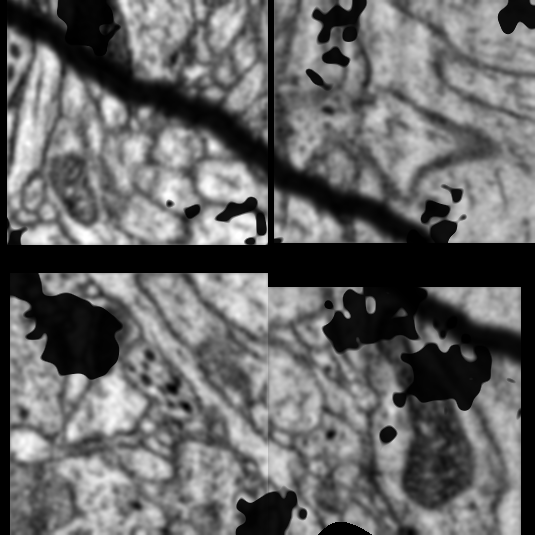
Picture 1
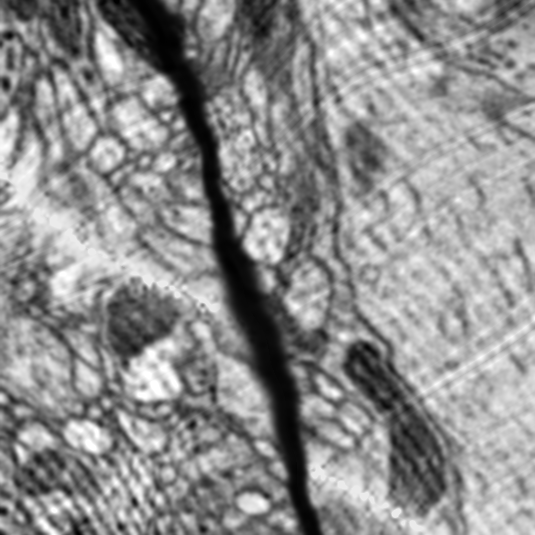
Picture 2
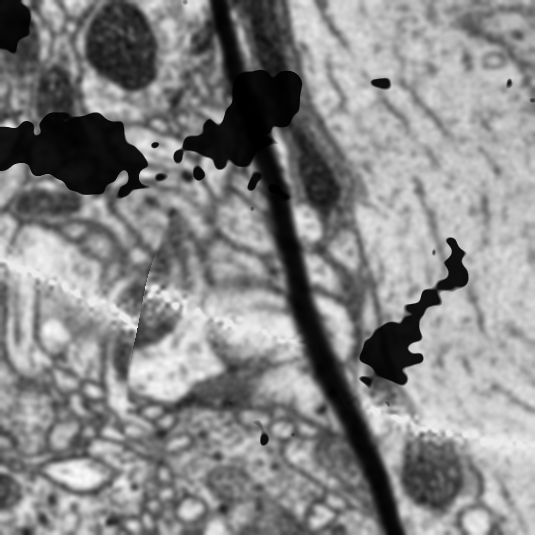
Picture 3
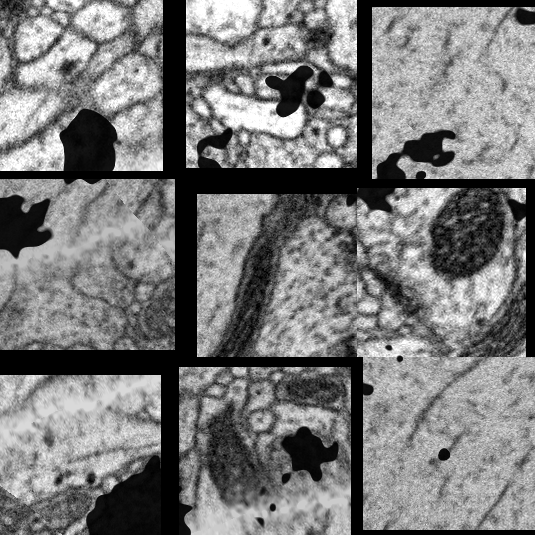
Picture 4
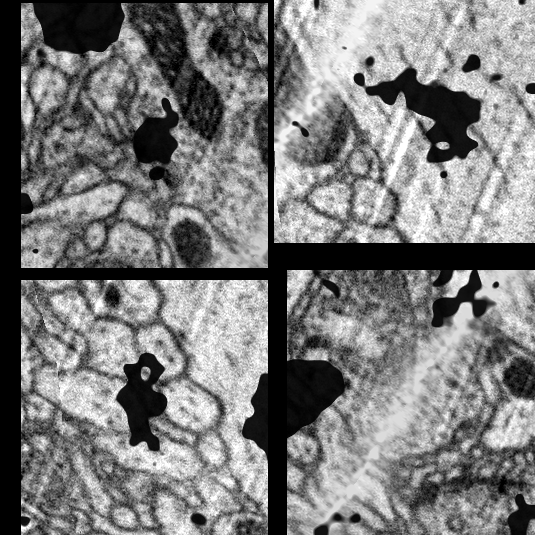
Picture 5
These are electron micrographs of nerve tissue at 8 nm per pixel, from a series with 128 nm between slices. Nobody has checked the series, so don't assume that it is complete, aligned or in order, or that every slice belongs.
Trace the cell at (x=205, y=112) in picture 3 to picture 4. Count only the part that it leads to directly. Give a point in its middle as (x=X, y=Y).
(x=184, y=427)

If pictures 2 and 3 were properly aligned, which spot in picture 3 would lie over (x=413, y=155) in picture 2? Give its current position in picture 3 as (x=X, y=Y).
(x=419, y=149)

